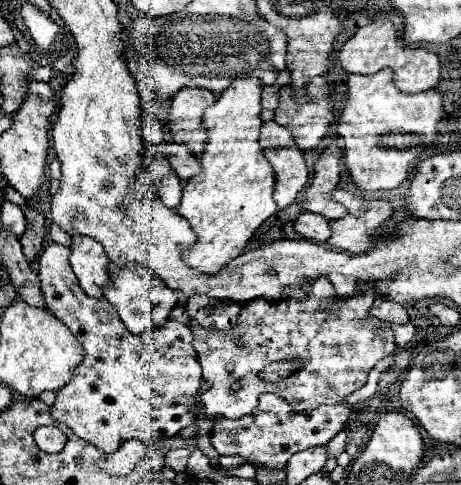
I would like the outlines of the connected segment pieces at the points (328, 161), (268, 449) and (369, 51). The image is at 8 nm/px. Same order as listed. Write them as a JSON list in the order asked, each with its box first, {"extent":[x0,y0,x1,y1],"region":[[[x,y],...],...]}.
[{"extent":[299,143,345,219],"region":[[[335,143],[323,149],[321,159],[313,165],[313,181],[311,185],[305,187],[305,191],[299,197],[303,211],[319,213],[325,219],[339,219],[345,215],[345,207],[331,201],[329,197],[339,183],[339,161],[341,161],[341,153],[331,155],[333,151],[337,151]]]},{"extent":[211,393,353,469],"region":[[[265,393],[259,397],[259,405],[255,407],[251,415],[237,421],[221,419],[219,425],[213,427],[211,443],[221,455],[237,453],[241,457],[251,459],[257,467],[283,469],[291,455],[329,443],[341,429],[345,429],[351,415],[353,415],[353,409],[345,403],[321,405],[311,411],[295,413],[285,399],[273,393]]]},{"extent":[338,21,441,93],"region":[[[375,21],[371,25],[359,27],[359,31],[341,47],[338,60],[347,73],[359,73],[359,75],[369,75],[373,71],[379,71],[381,67],[389,67],[393,71],[395,85],[403,93],[419,93],[437,87],[441,73],[437,55],[425,49],[411,49],[403,45],[391,21]]]}]

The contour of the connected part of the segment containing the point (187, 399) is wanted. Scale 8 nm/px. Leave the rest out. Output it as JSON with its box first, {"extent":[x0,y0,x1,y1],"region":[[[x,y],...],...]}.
{"extent":[37,241,203,453],"region":[[[51,241],[43,247],[37,261],[41,291],[45,303],[49,305],[49,311],[69,327],[69,331],[75,335],[75,339],[85,351],[83,361],[77,365],[73,379],[63,389],[57,391],[51,415],[57,421],[65,423],[69,429],[73,429],[77,437],[91,441],[93,445],[97,445],[97,449],[105,453],[113,453],[119,447],[119,443],[127,439],[139,439],[151,447],[155,441],[173,437],[185,425],[195,423],[199,419],[199,411],[195,407],[199,405],[197,393],[201,389],[199,385],[203,383],[203,377],[199,373],[201,365],[197,361],[197,353],[191,345],[193,335],[189,327],[179,321],[167,319],[151,333],[143,335],[129,333],[121,319],[117,319],[113,307],[109,307],[107,299],[93,299],[81,291],[79,281],[69,265],[69,255],[71,255],[69,247]]]}

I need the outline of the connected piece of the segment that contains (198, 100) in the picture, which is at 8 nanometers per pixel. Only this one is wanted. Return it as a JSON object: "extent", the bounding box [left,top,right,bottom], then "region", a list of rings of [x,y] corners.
{"extent":[171,87,215,129],"region":[[[185,87],[175,93],[175,99],[171,99],[171,109],[191,109],[191,129],[199,129],[201,115],[205,107],[215,103],[215,93],[207,89],[195,89],[195,87]]]}

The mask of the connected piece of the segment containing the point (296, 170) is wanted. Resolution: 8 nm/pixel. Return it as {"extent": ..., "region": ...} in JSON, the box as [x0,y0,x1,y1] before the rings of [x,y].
{"extent":[263,147,309,209],"region":[[[267,147],[263,153],[275,171],[273,199],[279,209],[285,209],[309,181],[303,153],[297,147]]]}

